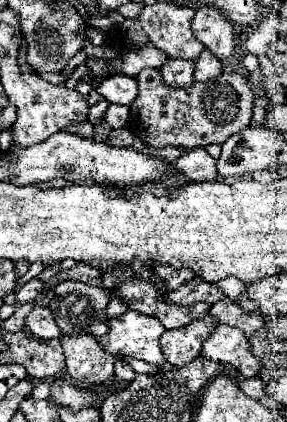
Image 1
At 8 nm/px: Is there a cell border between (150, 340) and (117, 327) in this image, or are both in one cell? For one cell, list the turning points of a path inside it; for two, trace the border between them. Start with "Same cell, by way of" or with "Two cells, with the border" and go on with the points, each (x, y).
Same cell, by way of (149, 336)

